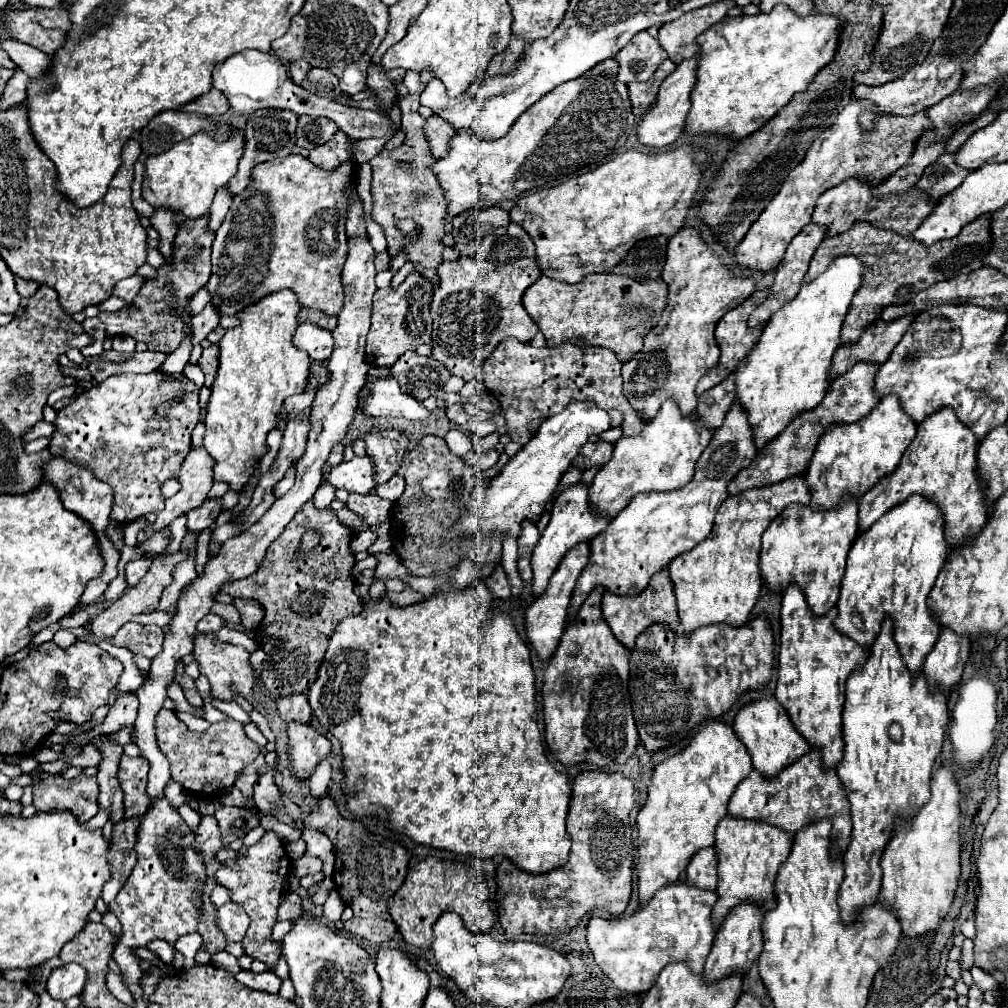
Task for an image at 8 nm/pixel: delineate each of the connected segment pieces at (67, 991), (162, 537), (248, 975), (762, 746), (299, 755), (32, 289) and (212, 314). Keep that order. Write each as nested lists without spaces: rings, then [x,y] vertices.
[[[69,962],[51,972],[51,976],[47,978],[47,992],[57,1000],[67,1000],[75,994],[81,994],[85,982],[87,970],[77,962]]]
[[[169,527],[164,528],[160,532],[154,533],[149,539],[140,545],[135,547],[135,552],[137,554],[144,551],[146,553],[159,554],[164,551],[164,549],[169,545],[170,539],[172,537]]]
[[[241,970],[235,978],[237,978],[239,982],[243,982],[245,986],[249,986],[249,988],[267,990],[267,992],[273,992],[273,994],[277,994],[279,988],[281,988],[281,978],[279,978],[275,972],[255,974],[255,972],[251,972],[251,970]]]
[[[775,696],[769,698],[759,698],[755,702],[749,702],[741,706],[741,710],[735,716],[733,728],[739,736],[739,740],[747,746],[753,766],[763,772],[765,776],[775,776],[779,770],[801,758],[805,752],[811,750],[809,742],[795,730],[793,722],[787,718],[787,712],[779,706]]]
[[[287,722],[287,736],[293,774],[299,778],[311,776],[313,768],[329,752],[331,742],[311,722]]]
[[[15,277],[15,283],[17,291],[22,298],[33,296],[40,287],[36,281],[26,281],[19,277]]]
[[[209,302],[201,314],[191,318],[191,326],[193,326],[193,352],[191,352],[191,362],[197,362],[201,356],[201,346],[199,340],[207,338],[207,334],[219,324],[219,312],[215,310],[215,304]]]

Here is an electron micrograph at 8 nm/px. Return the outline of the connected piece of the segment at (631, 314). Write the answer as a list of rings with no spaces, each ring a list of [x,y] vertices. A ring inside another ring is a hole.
[[[587,274],[577,284],[541,276],[523,294],[523,306],[535,320],[549,346],[573,342],[579,346],[603,346],[613,350],[621,362],[643,348],[645,334],[657,326],[667,304],[667,286],[657,280],[635,280],[619,274]]]

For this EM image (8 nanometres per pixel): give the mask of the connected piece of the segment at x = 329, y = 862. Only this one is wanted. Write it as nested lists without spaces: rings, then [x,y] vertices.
[[[305,828],[301,838],[307,842],[307,854],[321,858],[321,860],[325,862],[325,868],[323,868],[325,876],[331,876],[331,874],[333,874],[335,854],[333,854],[333,844],[331,844],[331,840],[327,838],[327,834],[325,834],[323,830]]]

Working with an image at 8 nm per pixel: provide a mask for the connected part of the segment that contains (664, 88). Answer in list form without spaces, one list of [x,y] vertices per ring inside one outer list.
[[[699,56],[683,60],[675,68],[675,72],[669,74],[669,78],[663,80],[655,108],[649,110],[639,124],[639,142],[641,144],[663,148],[663,146],[675,142],[685,132],[685,120],[687,120],[687,114],[689,114],[689,108],[691,108],[689,94],[691,94],[695,82],[697,82],[697,64],[699,64]]]

